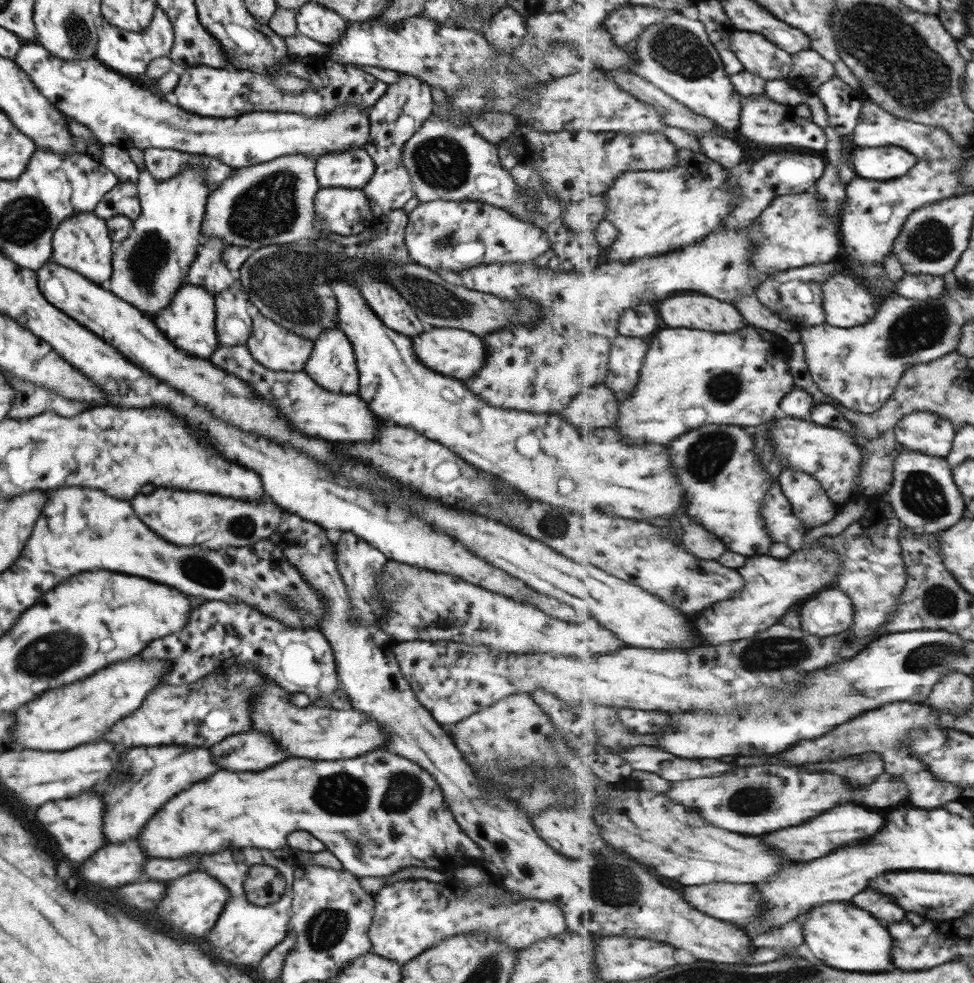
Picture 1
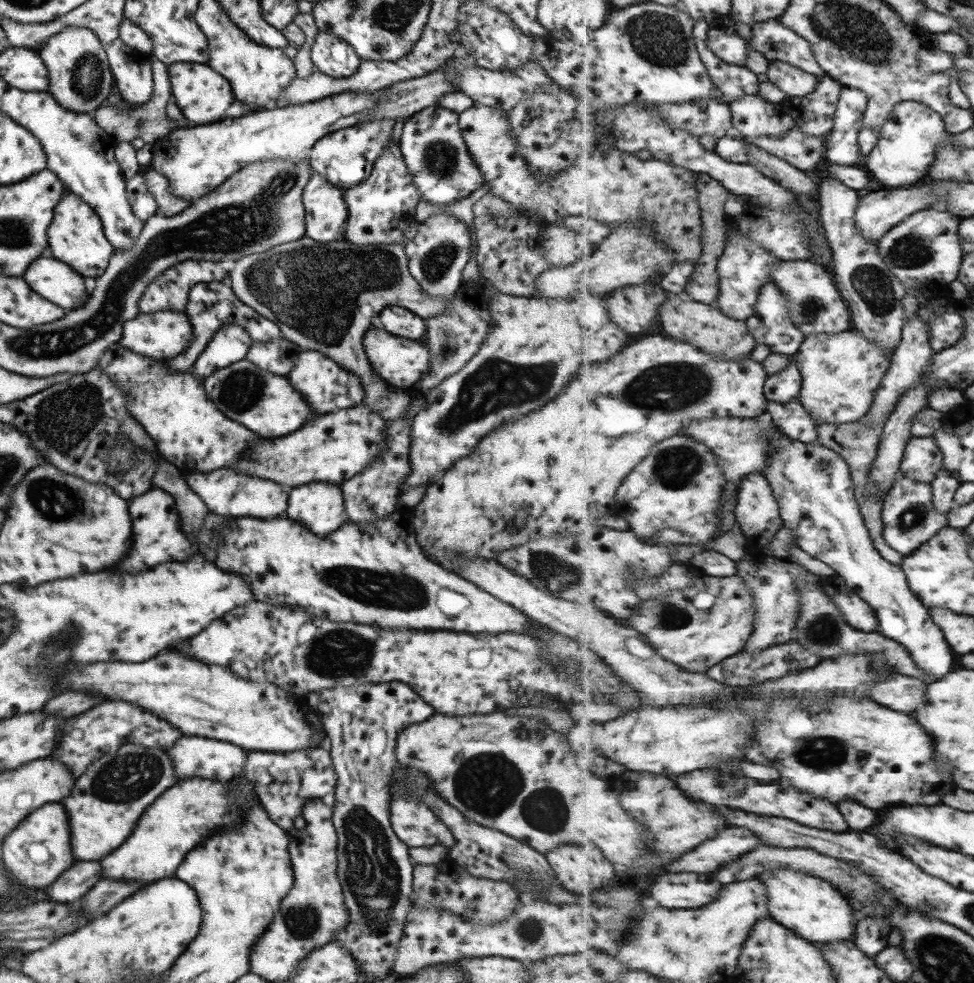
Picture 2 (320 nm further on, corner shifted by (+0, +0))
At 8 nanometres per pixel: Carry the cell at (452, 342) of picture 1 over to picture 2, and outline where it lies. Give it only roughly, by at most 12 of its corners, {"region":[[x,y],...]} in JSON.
{"region":[[370,326],[364,353],[397,390],[429,370],[428,346]]}

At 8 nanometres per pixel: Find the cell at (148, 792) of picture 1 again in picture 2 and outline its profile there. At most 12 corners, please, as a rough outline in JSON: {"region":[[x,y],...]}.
{"region":[[165,750],[102,754],[67,798],[71,854],[99,860],[175,784]]}

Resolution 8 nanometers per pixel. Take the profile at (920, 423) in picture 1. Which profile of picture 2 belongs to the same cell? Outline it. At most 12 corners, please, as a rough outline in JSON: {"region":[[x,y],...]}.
{"region":[[911,437],[901,476],[933,482],[944,469],[939,443]]}

